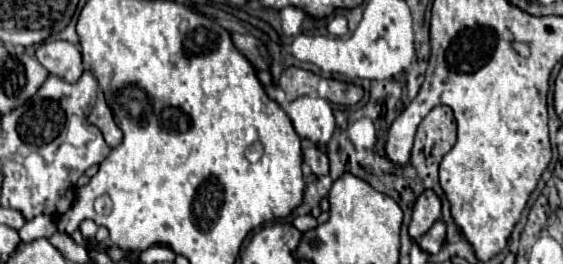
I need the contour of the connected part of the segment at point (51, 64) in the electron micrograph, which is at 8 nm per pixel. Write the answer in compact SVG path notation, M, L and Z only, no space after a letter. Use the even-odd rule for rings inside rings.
M51 40L51 42L43 42L37 52L35 58L55 76L67 80L67 82L75 82L81 72L83 72L83 62L81 62L81 52L65 40Z

